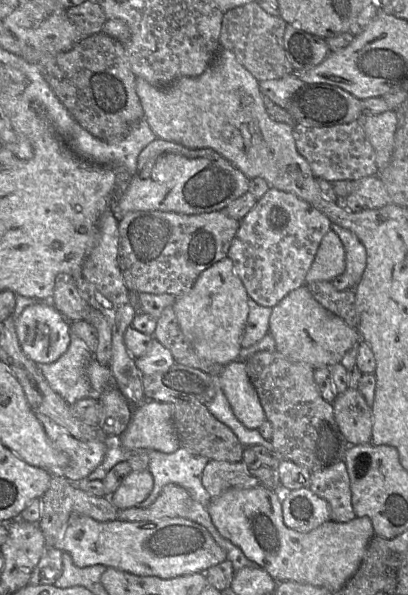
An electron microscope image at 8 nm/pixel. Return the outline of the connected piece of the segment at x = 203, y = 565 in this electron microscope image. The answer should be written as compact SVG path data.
M72 513L63 535L62 550L71 555L74 565L78 567L103 564L135 575L163 579L203 573L227 559L225 551L204 526L184 517L101 522Z

